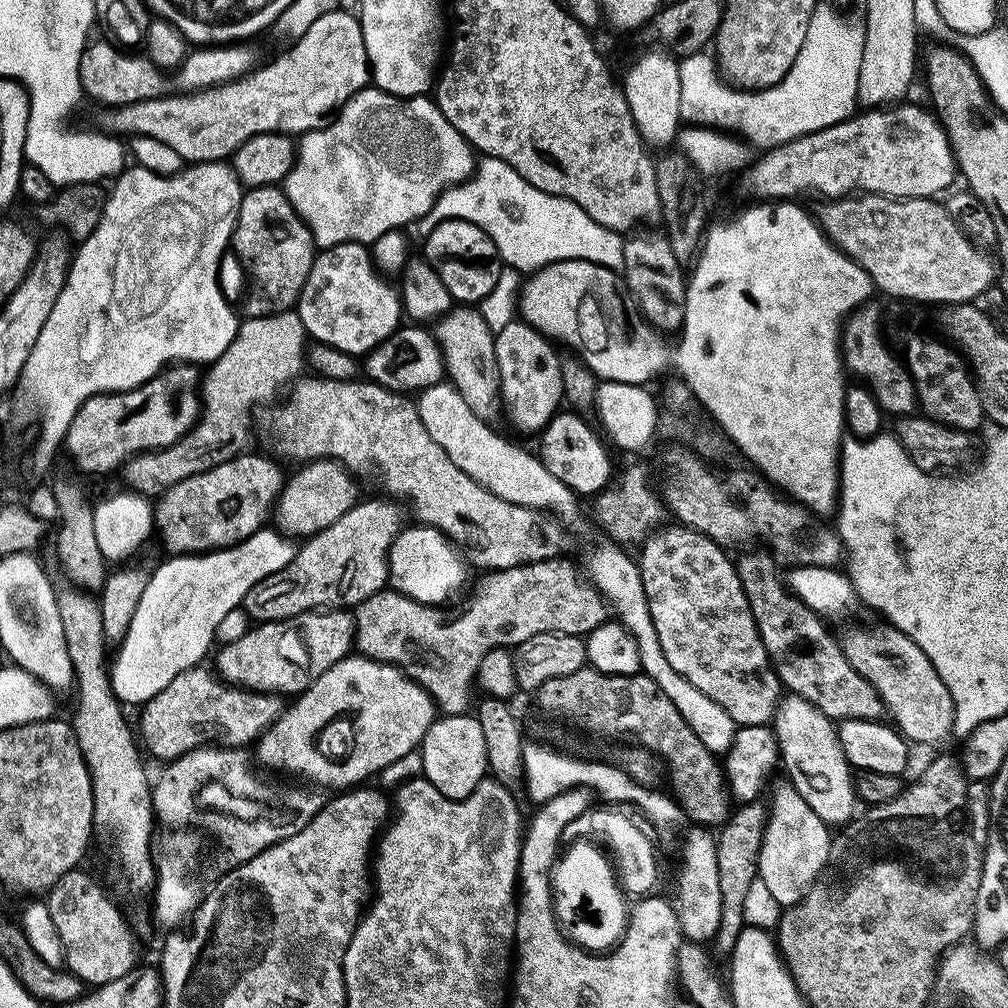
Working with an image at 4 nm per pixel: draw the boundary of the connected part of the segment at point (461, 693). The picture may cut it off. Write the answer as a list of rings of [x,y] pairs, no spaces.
[[[565,558],[543,560],[533,564],[523,564],[513,568],[489,571],[480,580],[480,585],[472,592],[465,608],[457,612],[434,604],[423,604],[411,600],[395,590],[376,592],[366,598],[354,609],[356,621],[356,639],[354,648],[361,656],[369,656],[382,664],[394,664],[401,668],[411,680],[416,681],[432,696],[437,709],[445,716],[462,716],[469,711],[474,681],[477,679],[482,658],[490,650],[502,647],[509,650],[525,644],[530,638],[547,632],[565,632],[575,636],[587,637],[598,626],[609,619],[610,605],[600,592],[584,575]]]

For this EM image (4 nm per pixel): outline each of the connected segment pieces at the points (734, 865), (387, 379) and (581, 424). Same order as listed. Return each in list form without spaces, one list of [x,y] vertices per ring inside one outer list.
[[[763,799],[744,802],[739,805],[729,816],[728,820],[719,825],[716,837],[716,857],[718,858],[718,890],[722,890],[722,918],[720,928],[716,931],[714,945],[720,952],[730,954],[734,950],[734,942],[738,942],[738,934],[742,934],[745,928],[744,906],[746,904],[746,893],[750,890],[750,882],[758,879],[760,867],[758,858],[762,850],[762,838],[764,837],[764,825],[768,823],[768,808]]]
[[[408,324],[396,330],[394,335],[383,340],[376,348],[367,353],[364,372],[369,381],[384,388],[399,392],[421,391],[443,381],[444,362],[440,346],[433,333],[418,324]]]
[[[572,410],[557,412],[539,433],[538,455],[546,470],[550,470],[550,474],[554,474],[558,482],[562,482],[571,492],[581,497],[592,498],[608,487],[614,471],[612,472],[612,460],[608,457],[603,442],[596,437],[595,430],[582,417],[584,416]]]

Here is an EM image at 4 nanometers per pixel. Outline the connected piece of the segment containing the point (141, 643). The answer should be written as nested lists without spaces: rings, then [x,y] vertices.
[[[265,526],[242,542],[231,544],[229,548],[217,548],[214,552],[202,552],[190,556],[169,555],[156,569],[151,569],[148,585],[142,590],[142,598],[134,610],[134,618],[126,630],[124,639],[119,641],[116,657],[110,660],[110,681],[112,692],[121,705],[143,706],[154,694],[166,690],[178,674],[187,668],[197,667],[208,652],[208,647],[216,640],[218,622],[230,614],[230,610],[241,607],[246,594],[258,582],[270,574],[278,574],[296,557],[298,548],[289,537]]]

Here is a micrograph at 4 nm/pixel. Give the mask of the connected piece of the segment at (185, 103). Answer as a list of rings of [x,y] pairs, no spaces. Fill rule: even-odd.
[[[333,10],[322,14],[318,22],[310,26],[300,36],[295,37],[293,48],[285,50],[281,56],[273,58],[269,64],[261,63],[246,76],[240,76],[225,84],[216,84],[213,88],[202,88],[199,92],[187,94],[165,94],[133,104],[113,107],[104,116],[103,127],[109,133],[124,138],[150,136],[166,143],[176,150],[184,162],[204,163],[210,160],[227,161],[232,153],[242,146],[254,134],[263,132],[286,132],[303,134],[326,124],[324,116],[331,117],[343,108],[347,100],[356,92],[361,92],[370,84],[370,65],[366,54],[366,42],[362,38],[362,26],[351,11]]]

